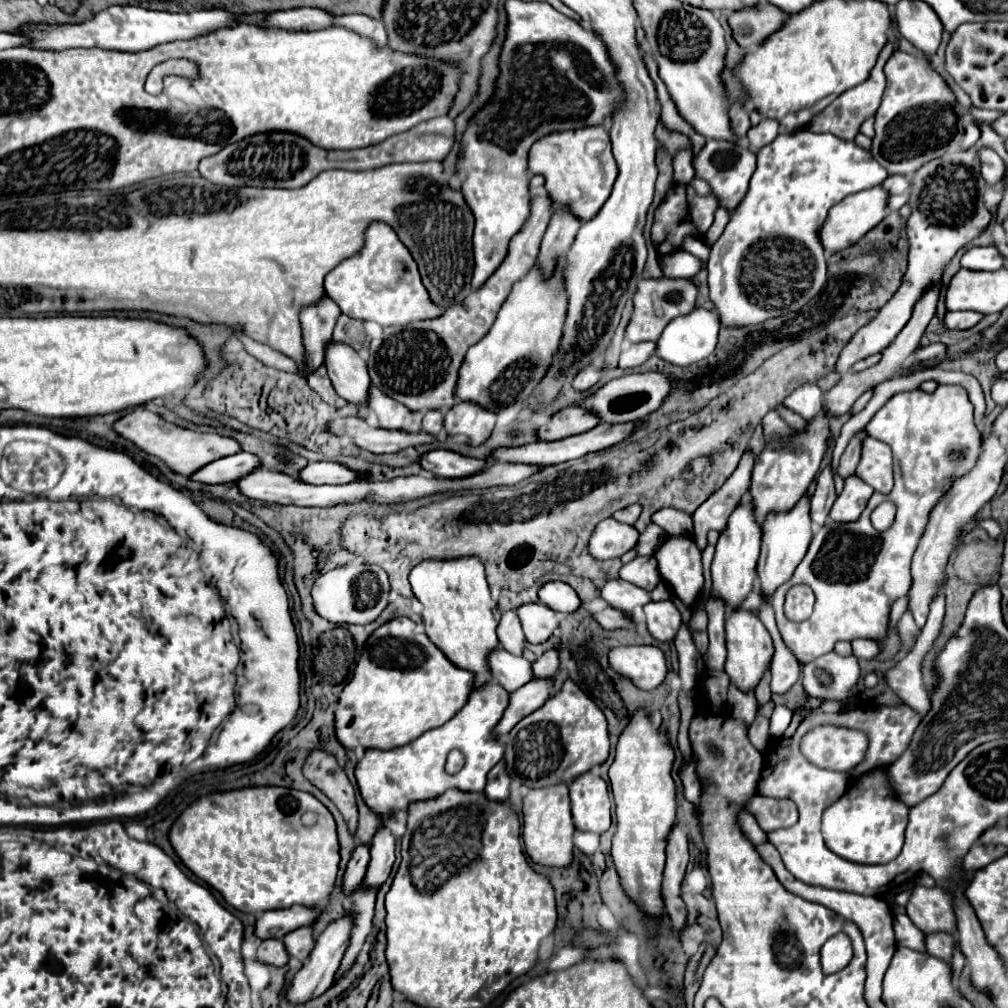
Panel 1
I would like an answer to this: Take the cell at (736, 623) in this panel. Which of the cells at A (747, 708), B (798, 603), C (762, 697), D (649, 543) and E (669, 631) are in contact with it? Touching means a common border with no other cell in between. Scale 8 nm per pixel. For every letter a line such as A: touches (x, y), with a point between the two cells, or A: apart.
A: touches (739, 688)
B: apart
C: touches (761, 677)
D: apart
E: apart

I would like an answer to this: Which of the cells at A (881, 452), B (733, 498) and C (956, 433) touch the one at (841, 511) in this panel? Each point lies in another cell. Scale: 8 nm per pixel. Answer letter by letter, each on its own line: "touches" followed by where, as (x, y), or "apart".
A: touches (864, 481)
B: apart
C: touches (858, 516)

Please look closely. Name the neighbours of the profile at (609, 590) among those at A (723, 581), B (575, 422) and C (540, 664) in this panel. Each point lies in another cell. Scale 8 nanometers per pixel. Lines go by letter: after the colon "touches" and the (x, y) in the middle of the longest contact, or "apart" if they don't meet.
A: apart
B: apart
C: apart

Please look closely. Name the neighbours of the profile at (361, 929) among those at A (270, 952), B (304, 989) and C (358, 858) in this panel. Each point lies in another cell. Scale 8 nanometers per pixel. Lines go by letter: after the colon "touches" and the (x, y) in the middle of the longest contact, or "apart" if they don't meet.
A: apart
B: touches (346, 946)
C: touches (355, 889)

